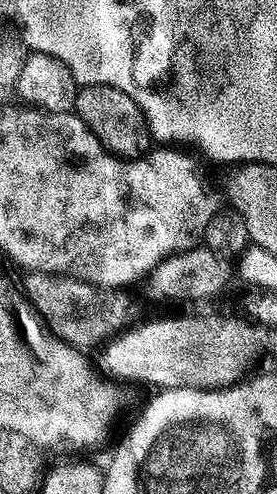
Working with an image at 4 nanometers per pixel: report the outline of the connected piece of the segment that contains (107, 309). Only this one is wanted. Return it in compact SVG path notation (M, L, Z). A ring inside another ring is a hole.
M27 272L25 277L24 292L47 328L77 349L97 350L139 320L138 305L129 288L104 289L86 281L77 281L74 277L59 277L50 273Z

